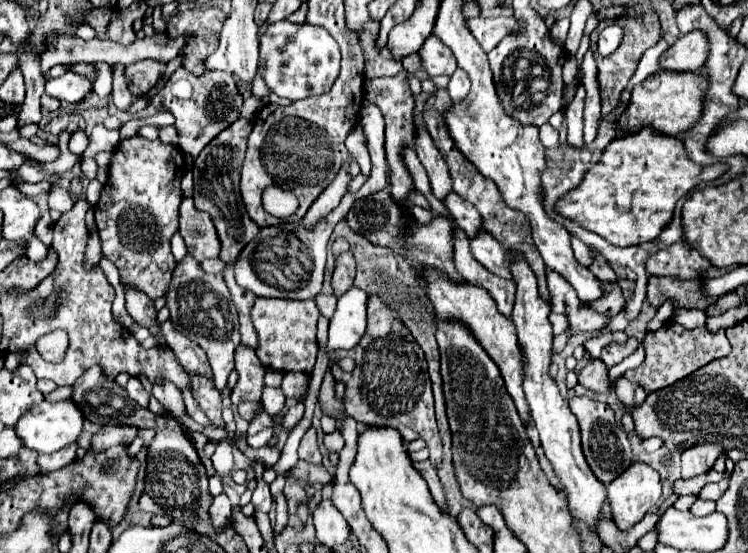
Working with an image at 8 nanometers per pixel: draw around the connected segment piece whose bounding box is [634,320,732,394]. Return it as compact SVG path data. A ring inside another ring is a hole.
M666 320L662 324L662 328L658 328L656 332L648 332L644 338L644 348L646 348L646 358L634 370L634 382L638 382L646 390L646 394L656 392L660 388L666 388L666 386L682 380L684 376L692 374L694 370L702 368L704 364L708 364L716 358L728 356L732 350L724 330L710 332L706 326L688 330L674 320Z

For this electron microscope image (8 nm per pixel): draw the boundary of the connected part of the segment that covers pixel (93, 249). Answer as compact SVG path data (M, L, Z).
M96 230L90 232L90 240L88 240L88 250L86 250L86 264L98 264L100 262L100 240Z

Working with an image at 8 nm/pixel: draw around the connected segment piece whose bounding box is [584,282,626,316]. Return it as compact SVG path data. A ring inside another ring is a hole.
M602 282L602 296L598 298L598 302L584 302L584 306L588 306L590 310L604 314L604 316L614 316L624 308L624 294L620 290L620 284L610 284L610 282Z

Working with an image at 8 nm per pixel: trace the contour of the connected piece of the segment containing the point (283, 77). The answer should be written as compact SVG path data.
M282 20L270 24L264 36L260 38L258 70L264 76L266 86L274 94L290 100L300 100L328 92L332 88L340 70L340 50L338 44L322 26Z

